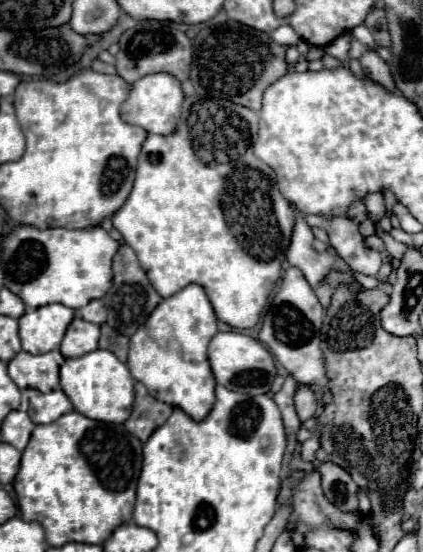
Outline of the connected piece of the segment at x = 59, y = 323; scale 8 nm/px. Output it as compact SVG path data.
M47 304L43 308L25 312L19 318L19 336L23 342L23 350L31 354L57 350L73 316L75 310L63 304Z

